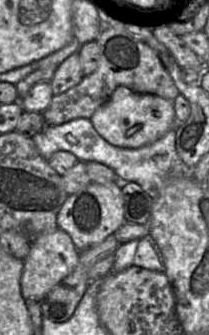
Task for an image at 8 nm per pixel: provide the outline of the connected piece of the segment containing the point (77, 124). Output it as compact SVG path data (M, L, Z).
M77 118L66 123L48 126L32 138L41 156L49 160L57 151L68 151L79 161L96 161L108 166L117 174L121 182L135 182L154 200L160 188L173 177L192 177L192 169L180 159L176 151L176 124L155 142L136 149L116 147L103 139L94 129L90 119Z

